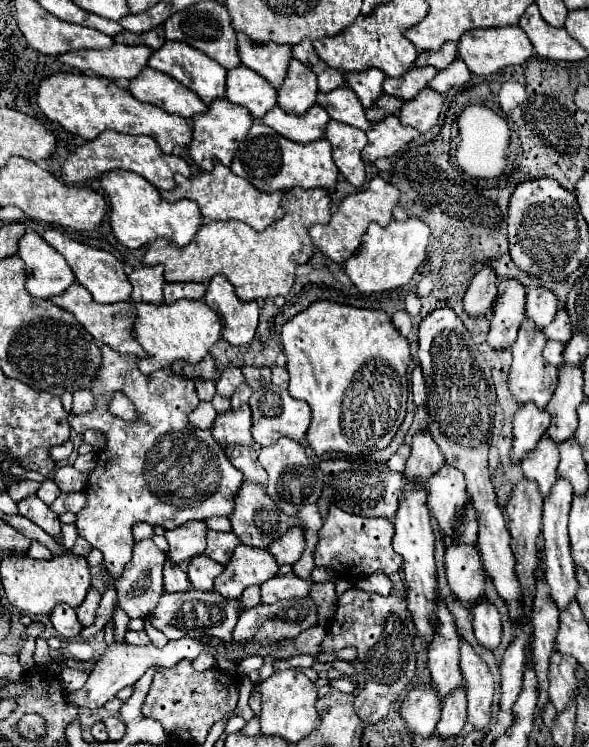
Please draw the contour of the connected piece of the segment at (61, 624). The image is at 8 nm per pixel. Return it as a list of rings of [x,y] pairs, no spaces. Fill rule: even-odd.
[[[57,604],[53,608],[53,612],[49,614],[49,618],[51,618],[51,624],[57,630],[57,634],[63,638],[75,638],[83,628],[75,616],[75,610],[67,604]]]

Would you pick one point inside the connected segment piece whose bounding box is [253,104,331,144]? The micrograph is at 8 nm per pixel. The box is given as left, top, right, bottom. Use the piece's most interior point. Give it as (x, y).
(308, 127)

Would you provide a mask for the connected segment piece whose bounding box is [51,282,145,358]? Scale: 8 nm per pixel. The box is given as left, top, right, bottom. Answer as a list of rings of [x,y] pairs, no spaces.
[[[71,284],[61,296],[51,296],[51,300],[69,310],[77,320],[79,324],[95,338],[95,340],[101,340],[103,344],[107,344],[109,348],[117,350],[117,352],[127,352],[127,354],[133,354],[137,358],[143,358],[145,352],[139,348],[137,340],[133,338],[133,324],[135,324],[135,312],[133,312],[133,306],[129,302],[117,302],[117,304],[99,304],[93,300],[93,296],[87,292],[87,288],[83,288],[81,284]]]

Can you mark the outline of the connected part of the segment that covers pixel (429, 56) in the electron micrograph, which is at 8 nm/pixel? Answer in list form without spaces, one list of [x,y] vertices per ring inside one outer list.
[[[445,42],[437,52],[419,52],[415,66],[433,66],[437,70],[447,68],[453,60],[457,58],[457,44],[455,42]]]

